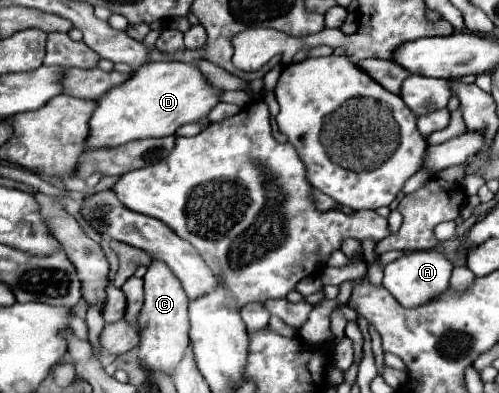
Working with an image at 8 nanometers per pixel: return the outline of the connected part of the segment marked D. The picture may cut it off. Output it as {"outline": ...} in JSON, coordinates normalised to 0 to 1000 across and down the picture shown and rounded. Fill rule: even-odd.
{"outline":[[[305,158],[277,173],[257,204],[220,224],[192,260],[176,305],[176,377],[232,377],[265,356],[349,341],[365,316],[393,310],[437,265],[441,229],[405,193],[393,163]]]}

